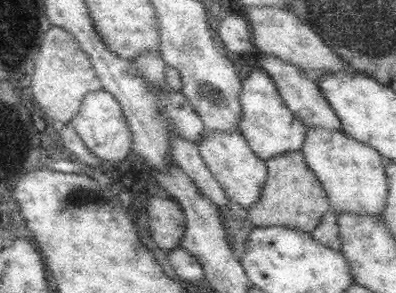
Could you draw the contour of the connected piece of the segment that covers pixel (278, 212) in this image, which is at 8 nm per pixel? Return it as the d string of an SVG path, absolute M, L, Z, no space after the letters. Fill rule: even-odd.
M301 150L277 152L275 156L265 158L263 164L265 164L265 180L259 188L257 202L247 208L247 222L259 228L285 226L311 234L313 228L319 226L321 218L327 212L331 212L331 204L321 180L307 168L303 152Z

